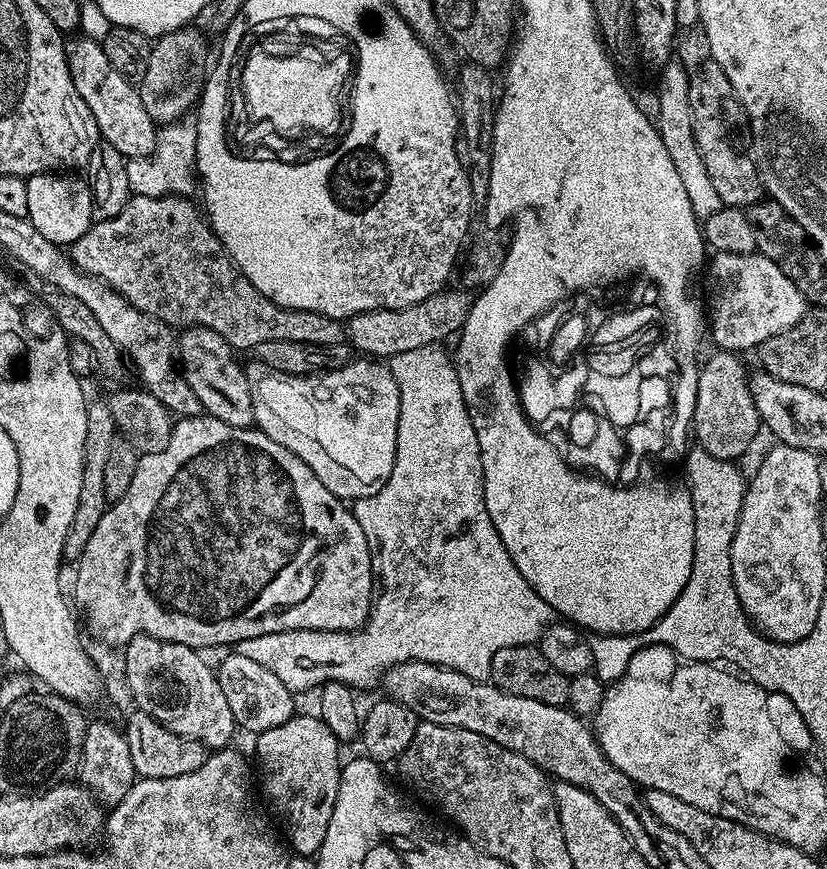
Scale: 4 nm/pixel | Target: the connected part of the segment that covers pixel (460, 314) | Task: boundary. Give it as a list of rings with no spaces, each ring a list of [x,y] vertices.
[[[451,288],[435,292],[430,298],[422,298],[422,302],[414,302],[414,306],[370,310],[352,316],[346,321],[347,343],[365,357],[391,358],[406,354],[406,350],[418,350],[418,346],[444,342],[467,322],[468,311],[471,313],[474,308],[473,297],[468,297],[467,291]]]

